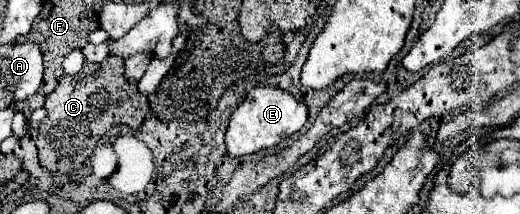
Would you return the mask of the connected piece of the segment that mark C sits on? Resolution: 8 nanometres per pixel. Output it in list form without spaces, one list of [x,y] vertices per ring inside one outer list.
[[[106,57],[102,63],[84,63],[78,75],[62,75],[56,89],[46,97],[48,115],[38,127],[38,159],[48,173],[72,173],[94,153],[98,141],[112,125],[128,125],[138,131],[146,113],[148,99],[124,77],[124,59]]]

